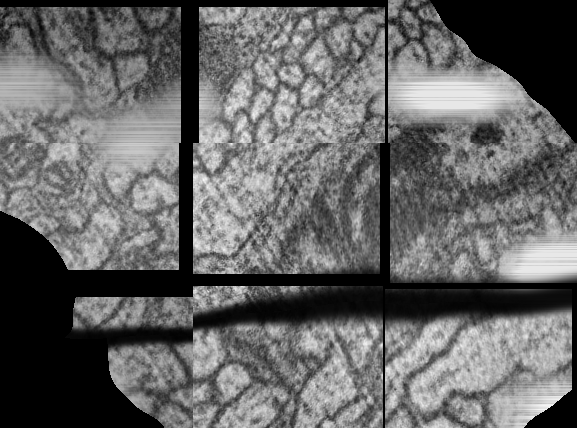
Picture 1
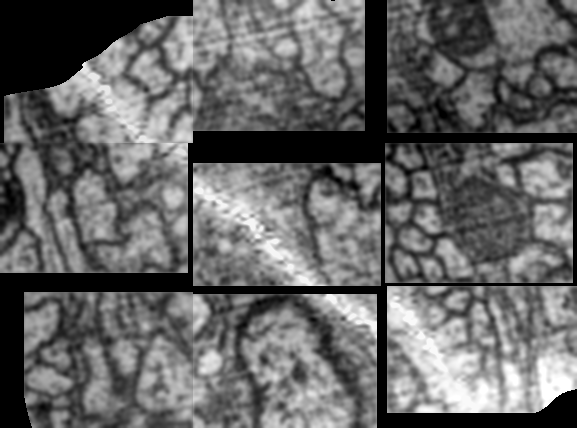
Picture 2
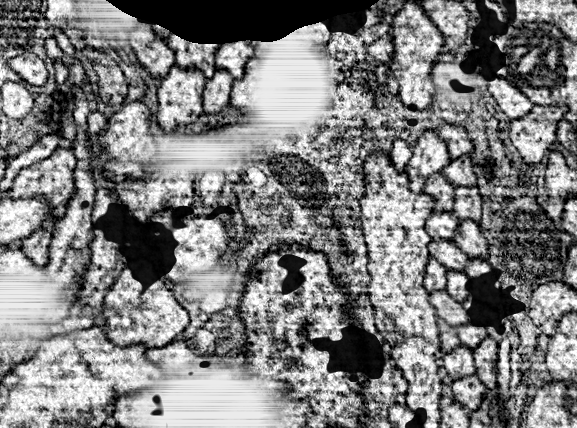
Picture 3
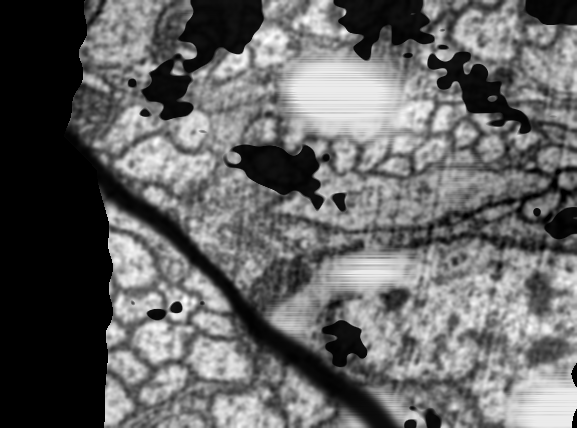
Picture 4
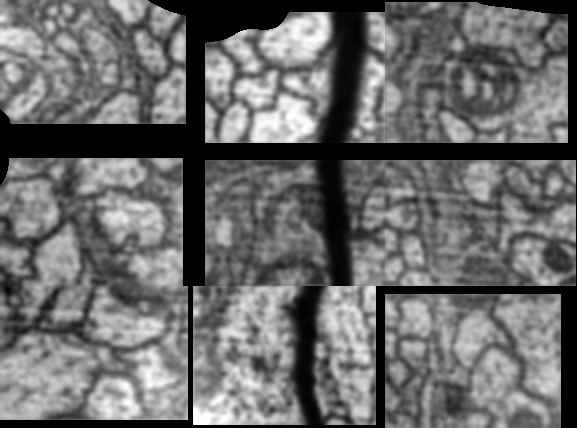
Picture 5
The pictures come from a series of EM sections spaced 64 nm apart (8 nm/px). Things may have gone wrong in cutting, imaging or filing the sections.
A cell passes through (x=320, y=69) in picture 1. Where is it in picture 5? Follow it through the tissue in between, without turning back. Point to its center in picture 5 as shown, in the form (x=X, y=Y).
(x=389, y=401)

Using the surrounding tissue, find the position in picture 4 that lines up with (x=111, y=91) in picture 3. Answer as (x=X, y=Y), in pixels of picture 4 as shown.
(x=191, y=426)

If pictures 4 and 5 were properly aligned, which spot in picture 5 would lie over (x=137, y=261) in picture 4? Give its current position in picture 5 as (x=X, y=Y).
(x=304, y=37)

